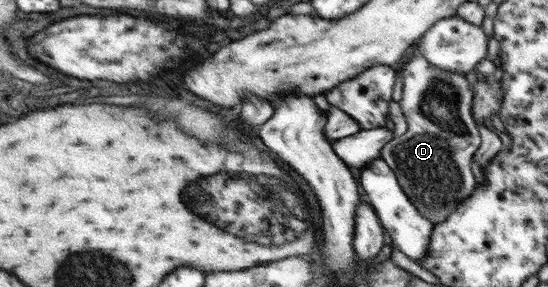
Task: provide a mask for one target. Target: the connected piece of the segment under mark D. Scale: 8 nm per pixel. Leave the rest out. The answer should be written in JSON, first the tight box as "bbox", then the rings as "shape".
{"bbox":[381,52,482,225],"shape":[[[419,52],[411,57],[409,63],[399,68],[398,75],[401,75],[404,80],[404,93],[399,104],[408,124],[408,130],[404,135],[395,137],[391,142],[388,142],[383,147],[381,157],[383,160],[387,161],[389,166],[392,166],[395,174],[398,174],[400,185],[403,187],[403,190],[406,191],[406,194],[410,196],[411,202],[418,207],[418,211],[425,218],[429,218],[431,222],[437,225],[440,222],[445,222],[451,214],[458,210],[459,205],[461,205],[461,203],[463,203],[467,198],[470,198],[475,193],[475,189],[477,189],[479,185],[477,183],[477,178],[475,178],[475,174],[473,174],[473,168],[469,167],[469,164],[473,164],[475,153],[478,152],[482,146],[482,135],[480,134],[478,123],[474,117],[474,89],[471,89],[471,86],[469,86],[469,79],[465,78],[465,75],[462,72],[441,70],[431,65],[431,63],[429,63],[425,57],[421,56]]]}

